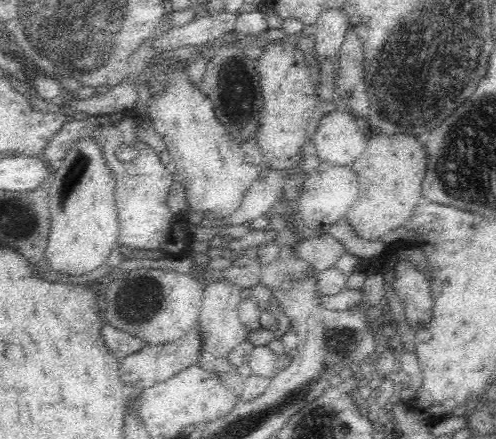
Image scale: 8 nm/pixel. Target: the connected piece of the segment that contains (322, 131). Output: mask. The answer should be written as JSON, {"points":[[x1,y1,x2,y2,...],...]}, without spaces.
{"points":[[336,108,323,115,311,141,317,148,321,163,349,166,366,148,366,137,357,126,356,116,347,109]]}

